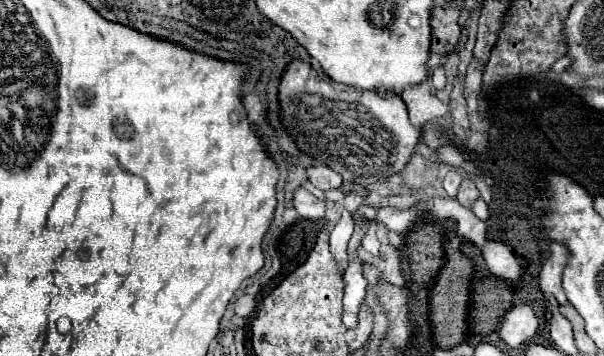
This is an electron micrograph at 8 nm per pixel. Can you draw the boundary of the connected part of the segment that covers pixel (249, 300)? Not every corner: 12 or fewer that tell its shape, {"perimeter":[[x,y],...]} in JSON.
{"perimeter":[[241,295],[235,313],[249,317],[255,311],[255,295]]}

